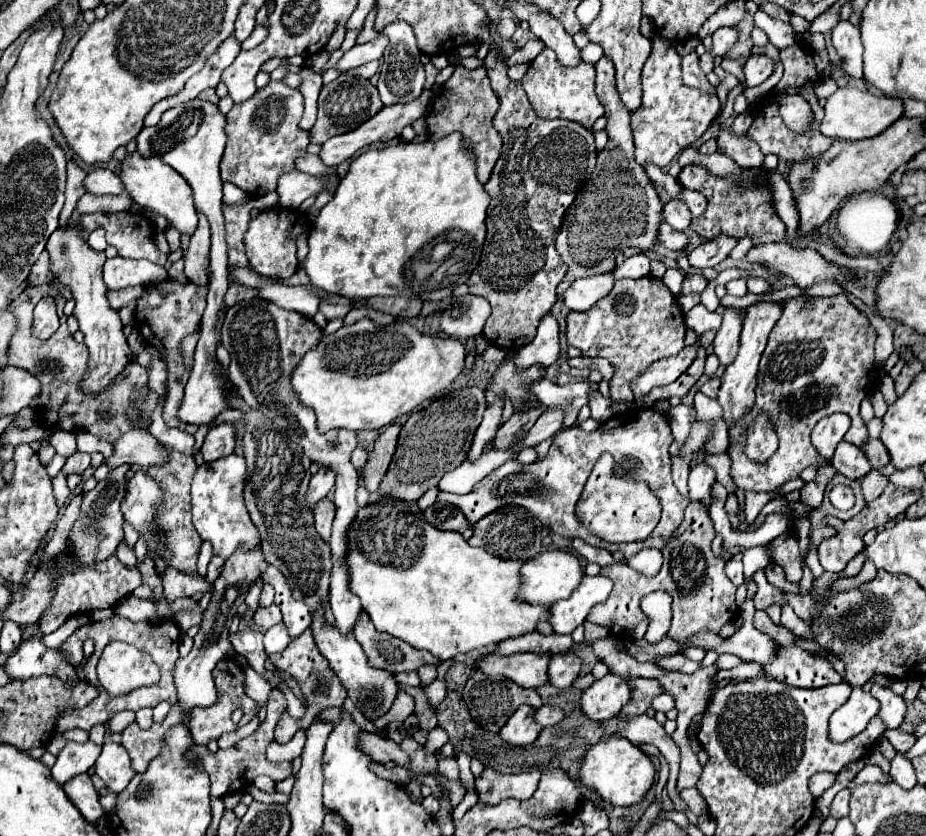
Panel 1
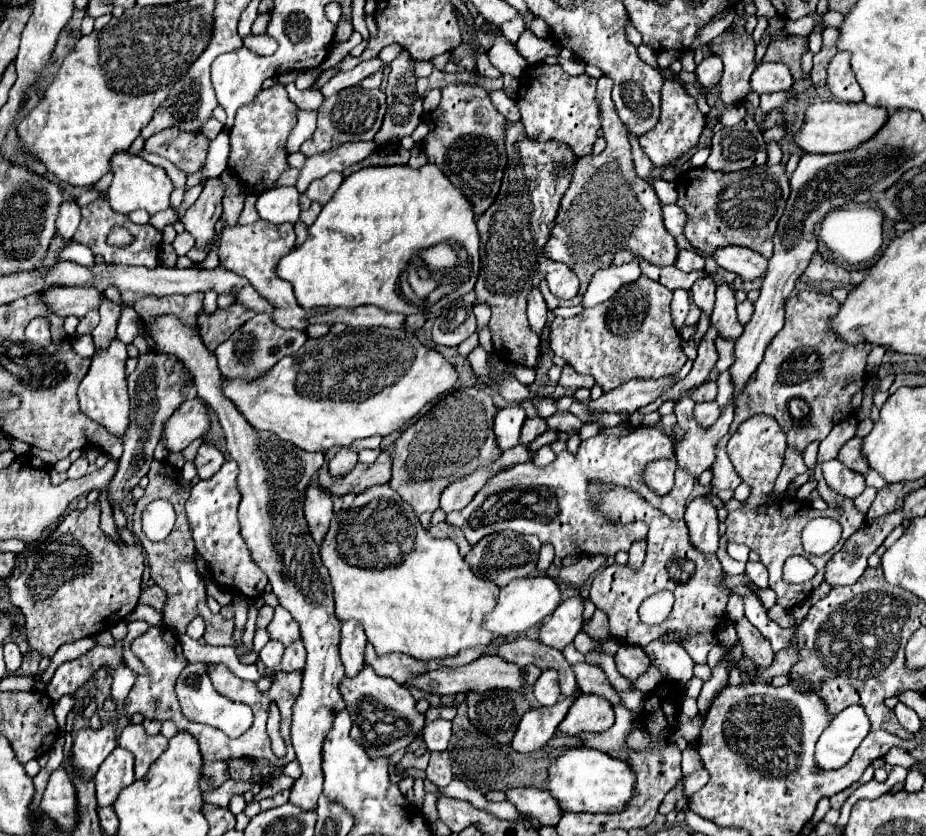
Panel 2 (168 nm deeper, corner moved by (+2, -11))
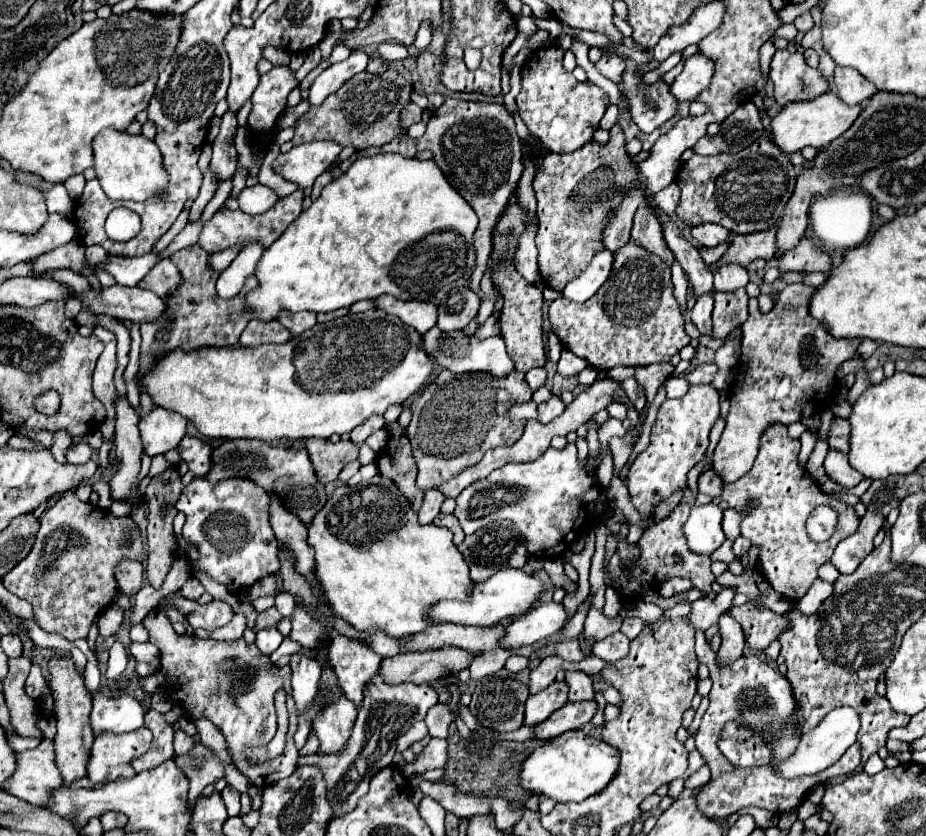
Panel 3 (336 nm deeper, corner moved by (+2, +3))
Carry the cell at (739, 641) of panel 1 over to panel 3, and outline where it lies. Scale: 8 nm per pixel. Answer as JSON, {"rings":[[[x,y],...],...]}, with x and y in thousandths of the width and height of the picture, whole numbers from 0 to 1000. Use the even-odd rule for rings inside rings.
{"rings":[[[664,756],[662,761],[656,761],[649,768],[640,770],[640,782],[653,792],[668,792],[679,782],[679,763],[671,756]]]}

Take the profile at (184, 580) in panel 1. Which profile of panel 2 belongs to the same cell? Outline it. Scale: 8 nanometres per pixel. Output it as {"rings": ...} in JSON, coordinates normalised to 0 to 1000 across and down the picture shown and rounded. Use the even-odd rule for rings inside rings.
{"rings":[[[163,701],[163,703],[157,703],[150,713],[150,722],[159,722],[163,727],[167,727],[170,732],[174,730],[174,725],[178,722],[178,708],[170,701]]]}

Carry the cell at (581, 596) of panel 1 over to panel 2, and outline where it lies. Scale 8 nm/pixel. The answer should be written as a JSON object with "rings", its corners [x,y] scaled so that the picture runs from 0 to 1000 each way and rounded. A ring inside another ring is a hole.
{"rings":[[[625,713],[614,715],[602,725],[602,732],[582,751],[582,766],[591,773],[608,778],[627,756],[630,718]]]}

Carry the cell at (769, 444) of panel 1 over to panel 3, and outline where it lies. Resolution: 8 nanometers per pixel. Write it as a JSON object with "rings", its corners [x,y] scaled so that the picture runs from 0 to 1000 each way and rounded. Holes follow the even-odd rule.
{"rings":[[[839,505],[828,510],[828,514],[822,519],[820,543],[815,548],[813,560],[796,577],[783,579],[779,591],[787,608],[802,612],[800,641],[809,644],[811,651],[822,656],[822,687],[833,696],[835,706],[856,720],[869,713],[869,708],[882,694],[882,679],[891,675],[897,667],[902,653],[910,644],[921,639],[928,629],[928,620],[921,605],[889,591],[884,579],[863,557],[864,535],[864,526],[852,523],[848,507]],[[884,603],[893,603],[906,612],[906,627],[902,639],[887,651],[876,648],[869,636],[869,622],[876,610]]]}

